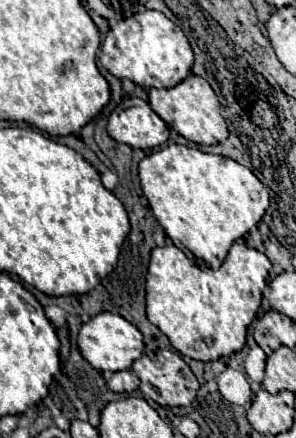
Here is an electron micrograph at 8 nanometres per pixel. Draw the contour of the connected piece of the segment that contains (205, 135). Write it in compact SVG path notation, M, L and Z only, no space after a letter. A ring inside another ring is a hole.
M189 75L179 85L169 89L149 89L149 105L151 109L179 135L183 135L189 141L195 141L199 145L215 145L227 139L227 123L221 115L221 103L211 85L197 75Z

